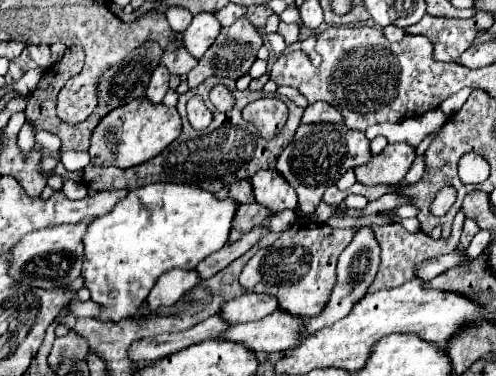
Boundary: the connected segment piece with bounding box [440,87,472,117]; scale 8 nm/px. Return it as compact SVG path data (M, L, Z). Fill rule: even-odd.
M464 87L464 89L460 89L458 93L454 93L452 97L448 97L442 105L440 105L440 109L450 117L452 113L456 113L464 103L466 103L466 99L468 99L468 95L472 93L472 89L470 87Z

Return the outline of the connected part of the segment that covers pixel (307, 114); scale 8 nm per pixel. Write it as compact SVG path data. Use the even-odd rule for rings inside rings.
M318 101L306 107L302 115L302 123L344 123L344 119L338 113L338 109L334 109L324 101Z

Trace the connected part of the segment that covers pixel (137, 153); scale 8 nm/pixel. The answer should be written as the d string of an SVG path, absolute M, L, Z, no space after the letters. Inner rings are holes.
M134 99L114 111L110 111L92 133L90 159L100 167L120 167L128 169L138 163L144 163L158 153L162 153L182 131L180 115L174 107L152 105L148 99Z

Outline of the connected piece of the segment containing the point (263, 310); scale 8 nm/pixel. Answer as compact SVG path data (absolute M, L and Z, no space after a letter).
M244 293L244 295L224 303L220 309L220 317L226 317L224 321L232 321L232 325L258 321L258 319L274 313L276 305L278 305L278 301L274 297Z

